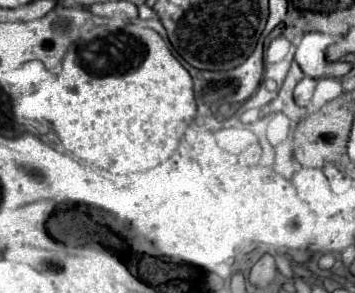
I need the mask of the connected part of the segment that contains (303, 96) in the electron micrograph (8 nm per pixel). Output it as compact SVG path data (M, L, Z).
M304 77L304 79L296 85L296 89L294 89L294 101L296 101L296 105L306 107L308 101L312 99L314 87L316 87L316 81L310 79L310 77Z

